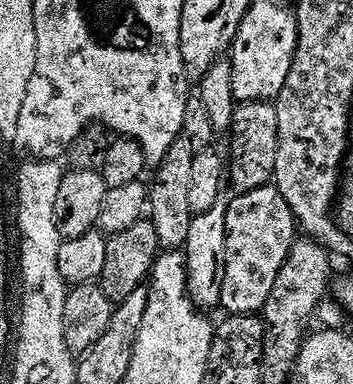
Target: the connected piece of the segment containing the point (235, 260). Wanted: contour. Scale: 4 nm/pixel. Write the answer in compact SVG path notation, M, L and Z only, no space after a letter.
M274 185L245 191L234 197L235 200L228 202L225 281L221 285L219 307L225 309L228 316L258 316L265 301L269 301L277 273L281 273L291 246L295 244L297 224L285 197L281 197L279 188Z

